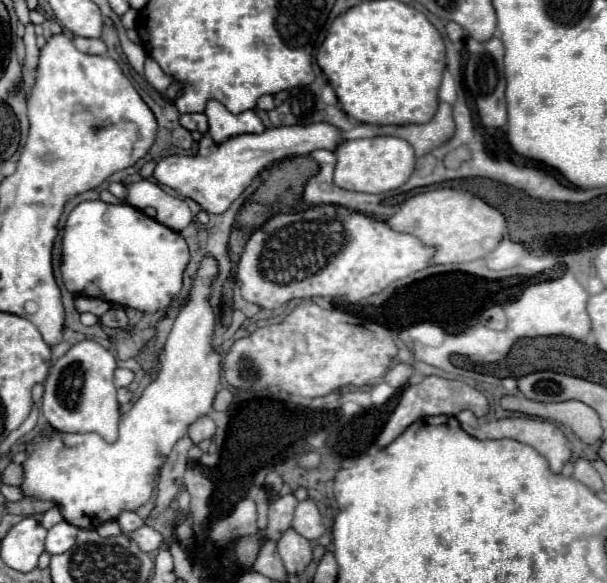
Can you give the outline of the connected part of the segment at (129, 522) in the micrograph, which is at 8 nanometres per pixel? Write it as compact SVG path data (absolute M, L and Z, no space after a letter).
M123 512L117 518L117 522L119 522L119 526L123 526L125 532L131 532L131 530L137 530L139 526L143 526L143 520L135 512Z

